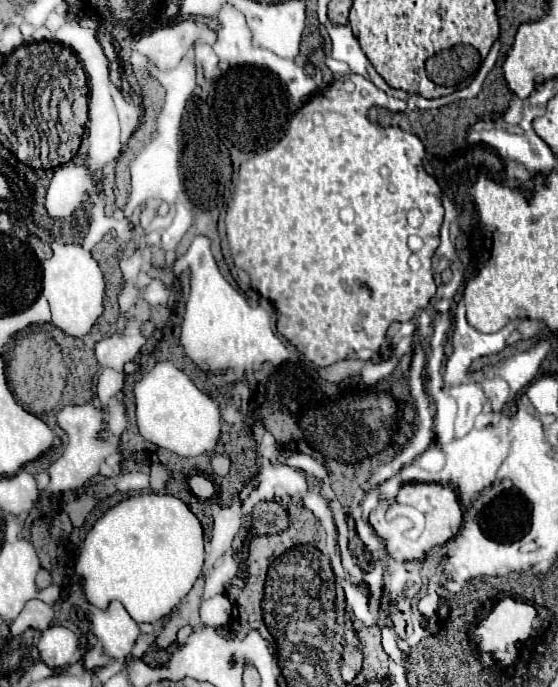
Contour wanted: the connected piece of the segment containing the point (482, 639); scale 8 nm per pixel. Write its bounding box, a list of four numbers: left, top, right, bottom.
[476,597,538,667]

